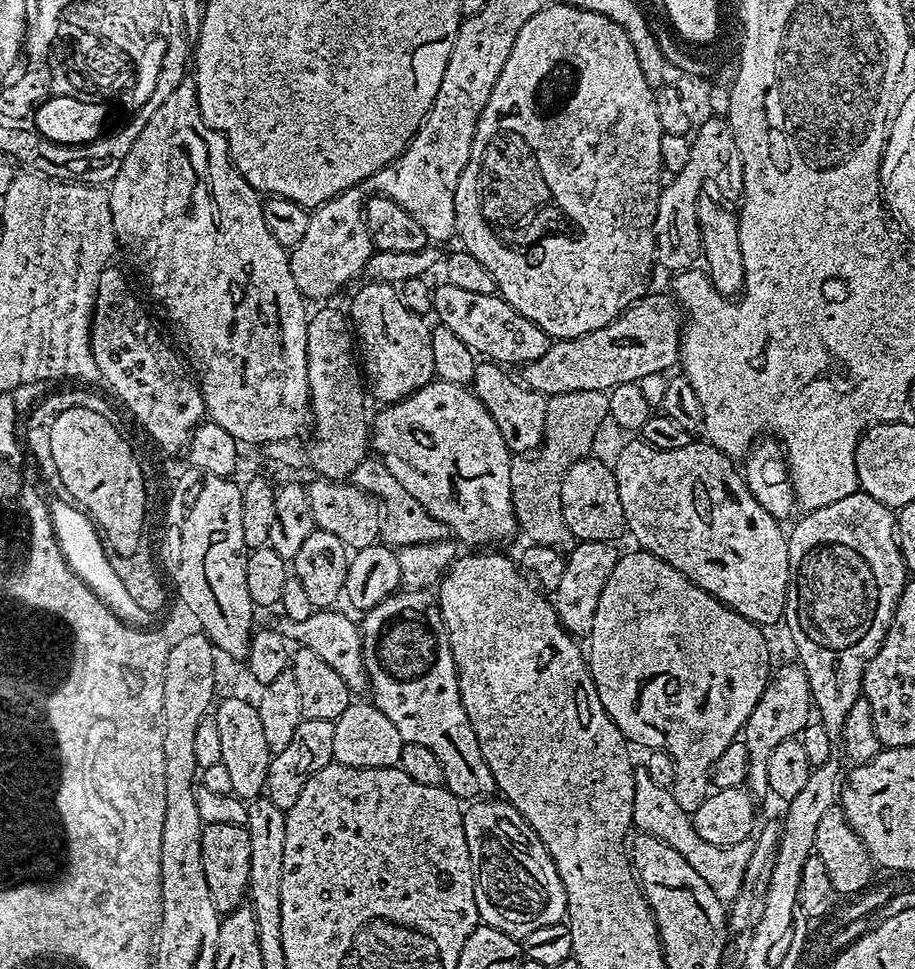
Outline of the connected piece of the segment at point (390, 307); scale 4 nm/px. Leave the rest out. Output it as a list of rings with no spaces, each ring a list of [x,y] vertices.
[[[368,282],[352,296],[350,324],[362,357],[362,376],[367,391],[379,402],[392,404],[417,392],[435,377],[431,331],[424,325],[425,317],[412,313],[404,304],[401,293],[391,284]]]

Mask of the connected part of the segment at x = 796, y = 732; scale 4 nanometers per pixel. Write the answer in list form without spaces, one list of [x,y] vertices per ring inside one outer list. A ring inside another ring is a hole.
[[[799,663],[784,664],[777,672],[775,669],[771,673],[767,686],[762,690],[762,698],[758,702],[758,706],[754,706],[742,731],[742,739],[748,746],[746,787],[753,797],[761,798],[760,796],[767,797],[769,795],[766,766],[770,754],[774,754],[774,746],[778,746],[778,742],[786,742],[799,737],[800,733],[804,731],[804,727],[810,722],[813,712],[814,701],[810,682]]]

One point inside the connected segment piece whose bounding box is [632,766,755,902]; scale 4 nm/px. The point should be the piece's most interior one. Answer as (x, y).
(656, 812)

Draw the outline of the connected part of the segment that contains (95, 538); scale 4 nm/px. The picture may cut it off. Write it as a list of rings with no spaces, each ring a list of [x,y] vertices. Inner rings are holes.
[[[56,500],[49,503],[49,516],[56,541],[64,560],[72,568],[76,576],[82,578],[85,585],[91,588],[95,596],[121,621],[141,630],[149,629],[156,620],[155,613],[143,610],[136,605],[126,589],[126,584],[121,581],[116,570],[110,564],[105,550],[101,544],[99,531],[95,523],[79,507],[69,501]],[[67,502],[67,503],[66,503]]]

